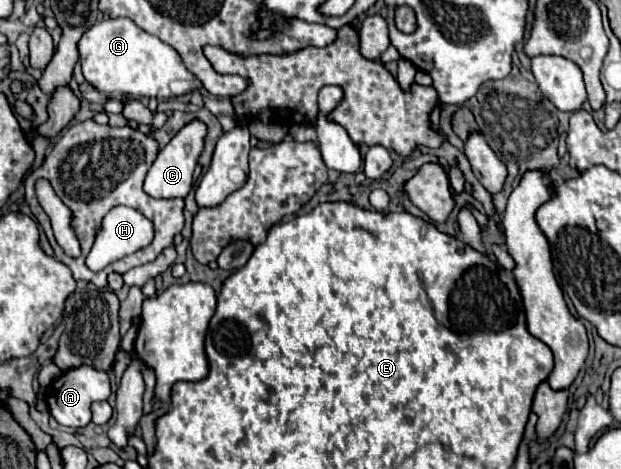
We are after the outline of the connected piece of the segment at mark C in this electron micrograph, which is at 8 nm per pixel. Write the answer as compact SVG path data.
M193 119L189 123L185 123L177 135L159 151L157 159L153 161L147 177L145 177L145 185L143 189L151 195L151 197L187 197L187 193L193 187L193 171L197 167L197 159L203 153L205 147L205 135L207 135L207 125L201 119Z

